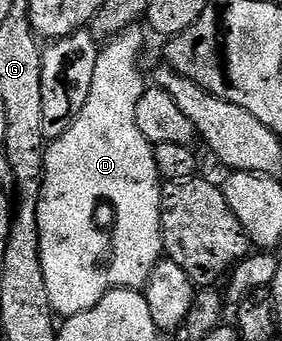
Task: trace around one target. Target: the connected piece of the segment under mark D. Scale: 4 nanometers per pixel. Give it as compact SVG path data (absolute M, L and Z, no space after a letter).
M116 34L105 48L97 51L94 72L71 124L42 152L42 175L38 180L40 197L34 200L36 236L40 239L45 296L49 309L60 318L90 310L107 292L116 288L141 289L147 283L149 273L162 259L162 178L154 162L153 145L134 122L136 103L146 91L146 83L136 69L140 40L136 36L120 35L124 34Z

